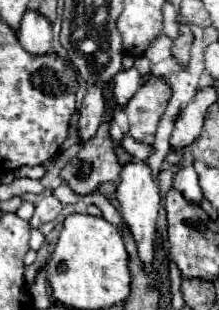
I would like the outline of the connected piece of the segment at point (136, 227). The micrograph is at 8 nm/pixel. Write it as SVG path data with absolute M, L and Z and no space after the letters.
M128 163L122 169L122 181L118 185L116 197L120 203L120 215L124 219L124 223L128 225L136 247L138 247L138 257L142 259L142 267L144 271L150 275L152 269L152 261L154 261L154 239L156 239L156 219L158 219L158 209L160 209L160 189L158 183L152 179L150 169L144 163Z

